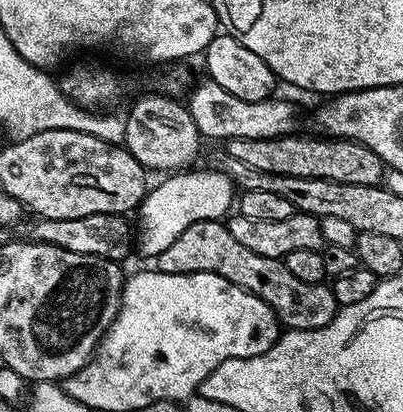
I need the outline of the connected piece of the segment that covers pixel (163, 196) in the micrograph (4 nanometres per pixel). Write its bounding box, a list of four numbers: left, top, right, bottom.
[137,168,237,258]

